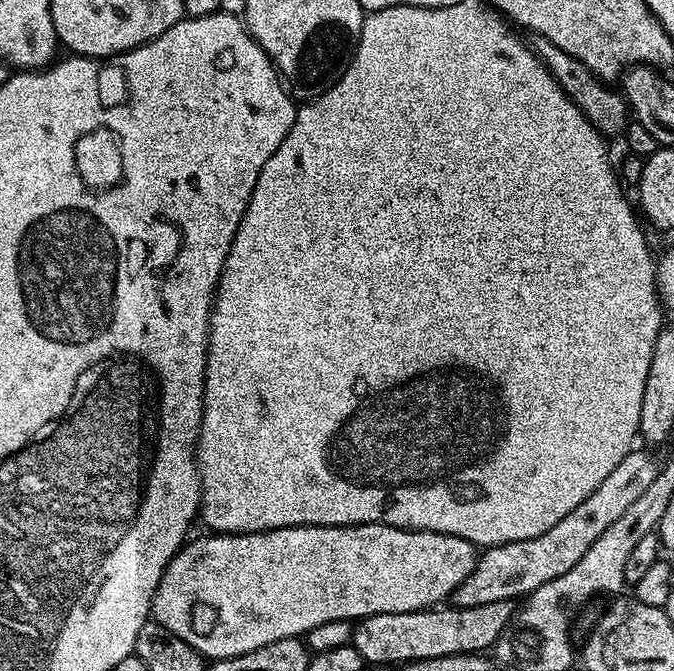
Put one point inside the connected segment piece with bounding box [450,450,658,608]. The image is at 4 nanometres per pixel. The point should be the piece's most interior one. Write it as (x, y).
(503, 572)

